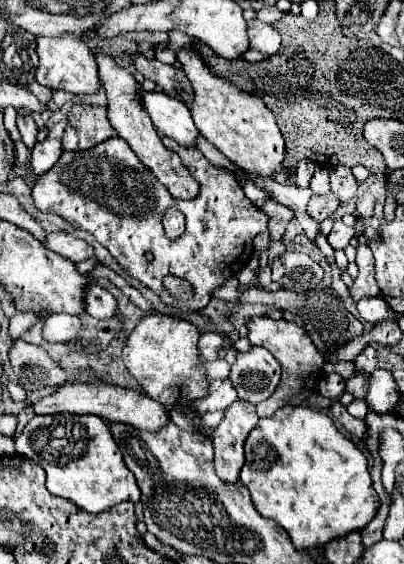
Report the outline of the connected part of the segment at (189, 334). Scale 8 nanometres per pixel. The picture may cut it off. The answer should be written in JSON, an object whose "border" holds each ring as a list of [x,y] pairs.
{"border":[[[154,311],[142,317],[130,333],[122,351],[122,359],[134,379],[142,385],[144,393],[156,399],[158,403],[172,405],[180,399],[194,401],[208,393],[210,381],[226,379],[230,373],[230,365],[224,359],[216,359],[206,365],[200,363],[196,349],[198,337],[200,331],[194,323],[170,315],[158,315],[158,311]]]}

